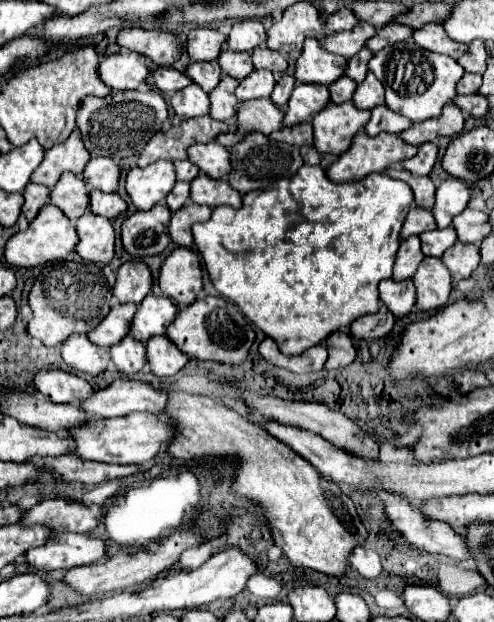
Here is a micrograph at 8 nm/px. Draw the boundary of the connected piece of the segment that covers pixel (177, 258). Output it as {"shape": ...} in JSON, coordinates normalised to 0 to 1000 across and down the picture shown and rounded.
{"shape":[[[354,399],[326,424],[326,437],[318,447],[326,469],[362,495],[395,486],[399,473],[411,463],[407,450],[407,421],[399,405],[387,399]]]}

